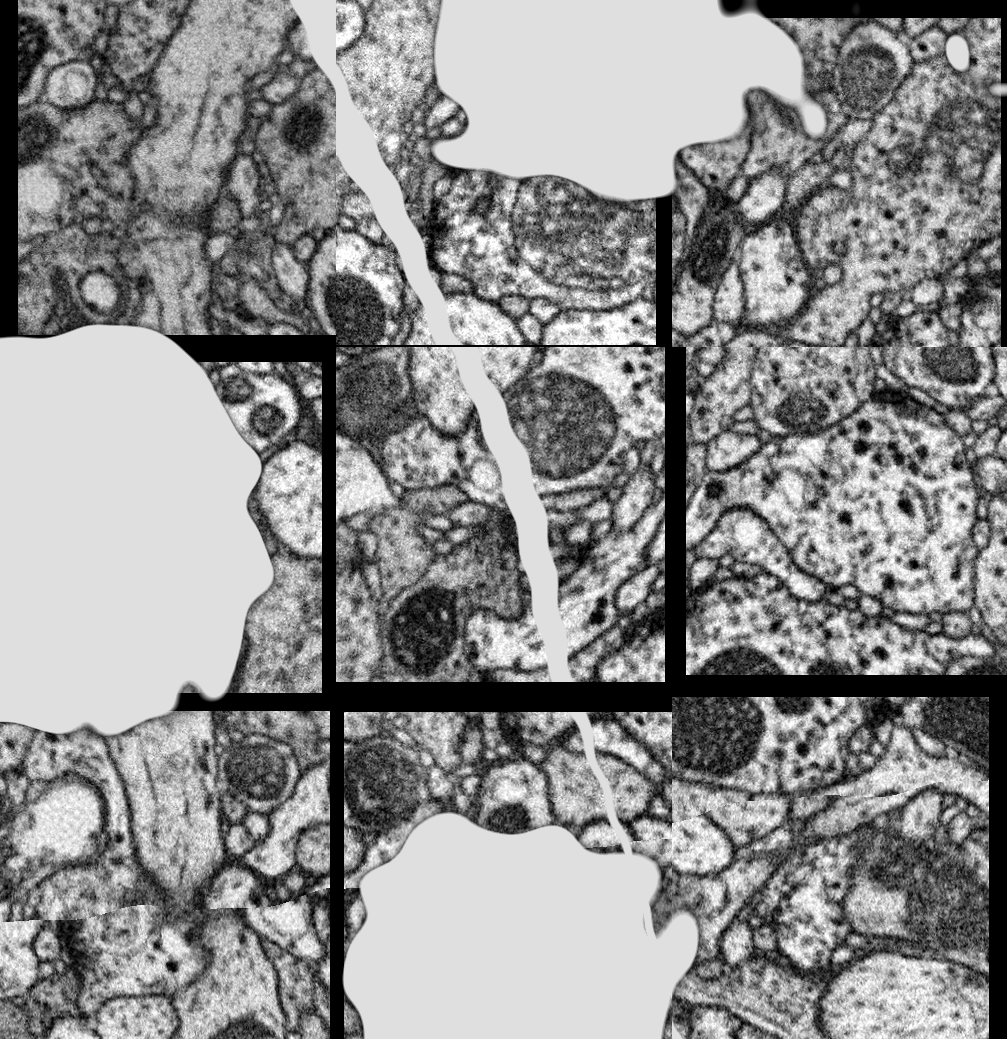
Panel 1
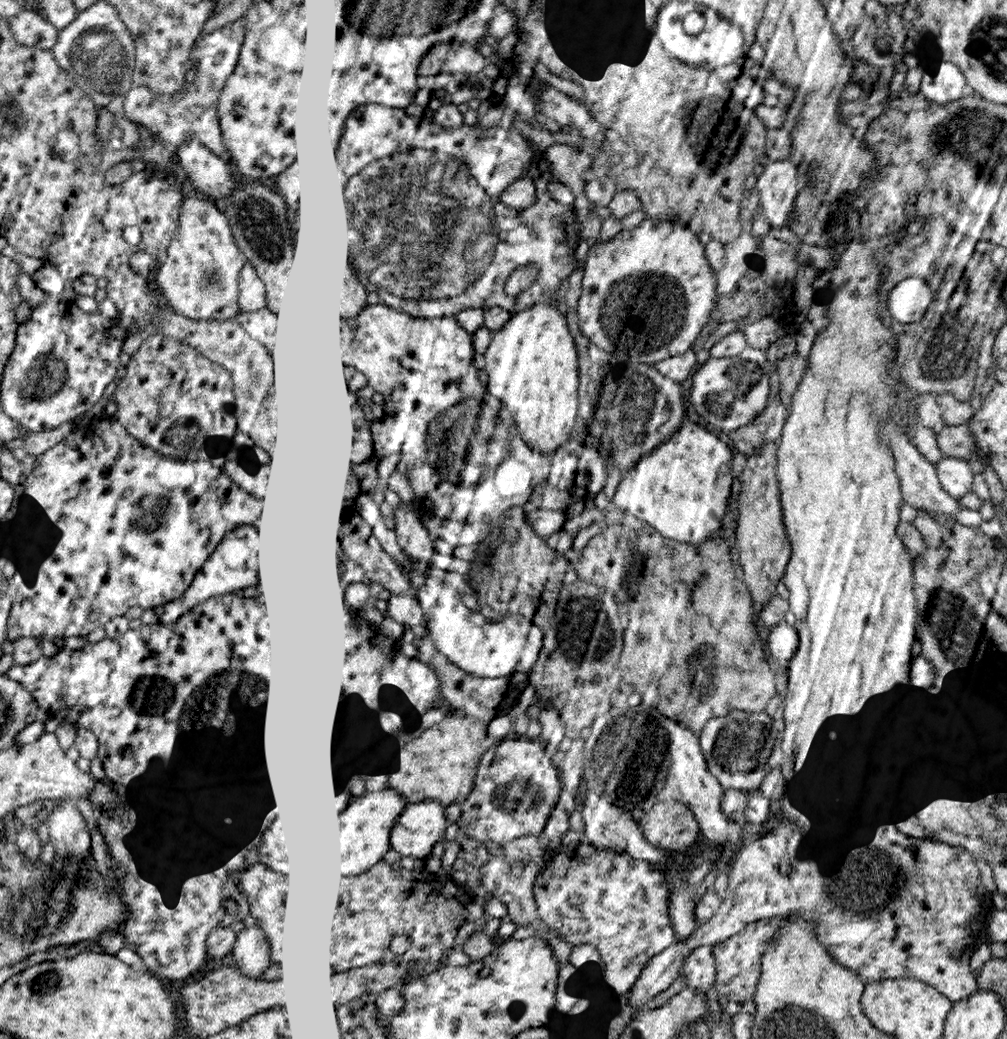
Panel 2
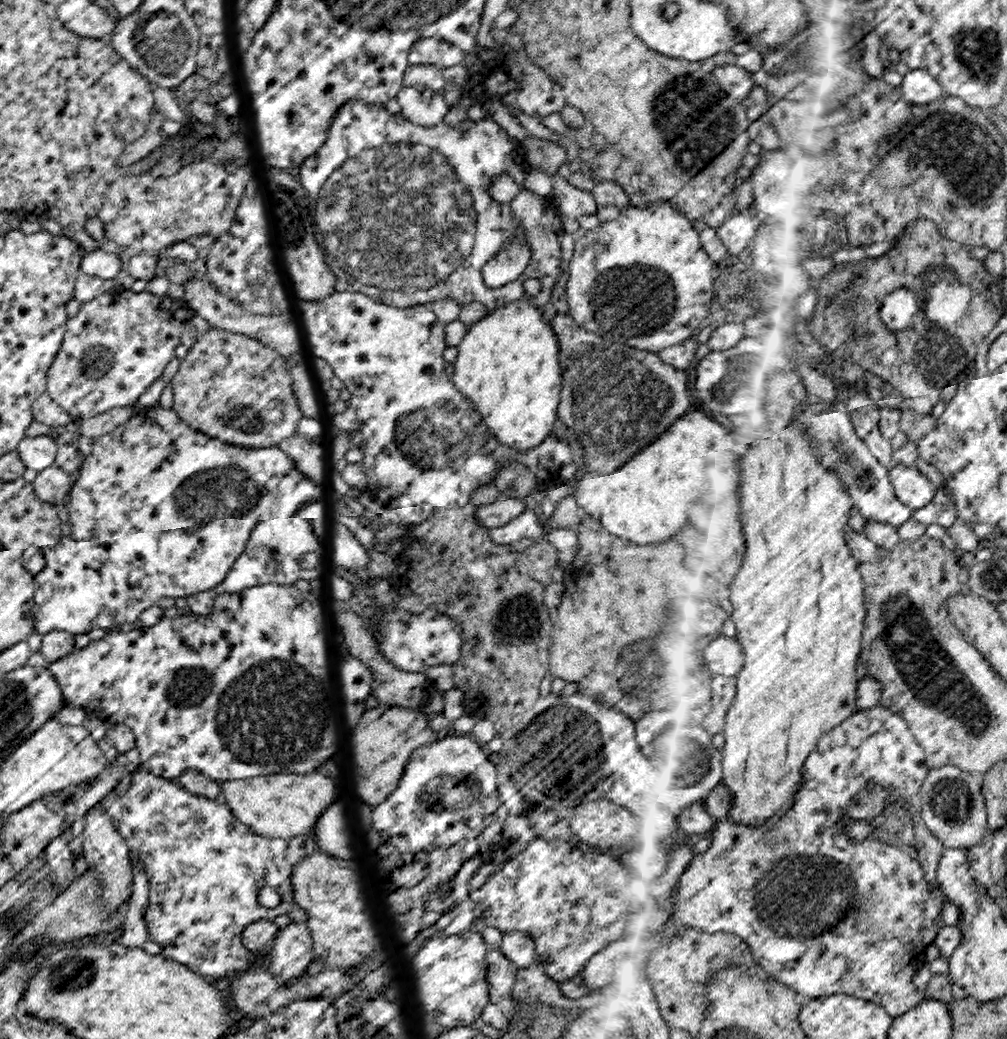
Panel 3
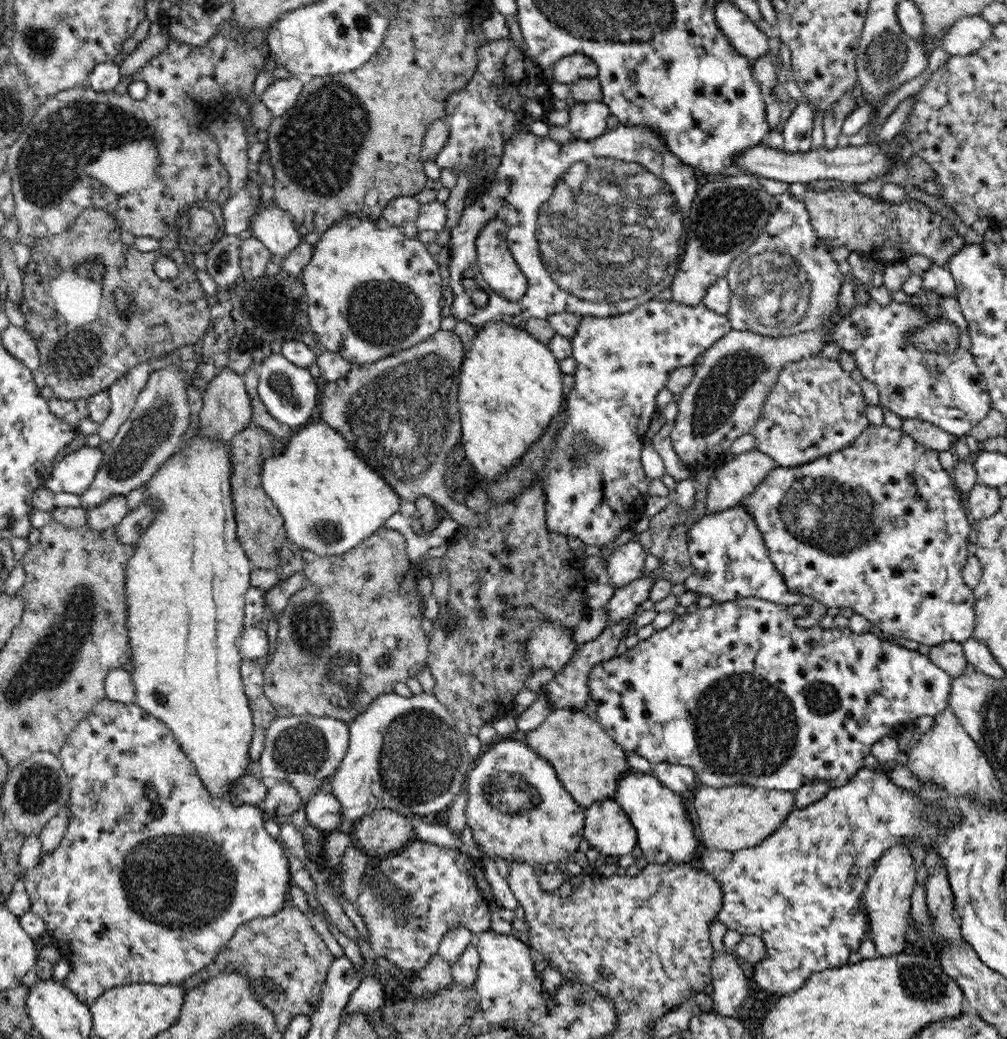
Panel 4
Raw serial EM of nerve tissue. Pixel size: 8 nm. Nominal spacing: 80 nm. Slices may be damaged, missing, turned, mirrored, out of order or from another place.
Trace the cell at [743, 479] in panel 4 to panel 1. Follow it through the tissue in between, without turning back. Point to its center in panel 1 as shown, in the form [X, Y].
[727, 450]

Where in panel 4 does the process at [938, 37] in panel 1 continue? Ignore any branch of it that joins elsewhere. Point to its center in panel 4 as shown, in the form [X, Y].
[967, 36]

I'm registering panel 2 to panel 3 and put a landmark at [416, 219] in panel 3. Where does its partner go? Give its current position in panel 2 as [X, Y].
[438, 230]

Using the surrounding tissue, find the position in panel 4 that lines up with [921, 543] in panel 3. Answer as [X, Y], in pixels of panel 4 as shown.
[63, 529]

